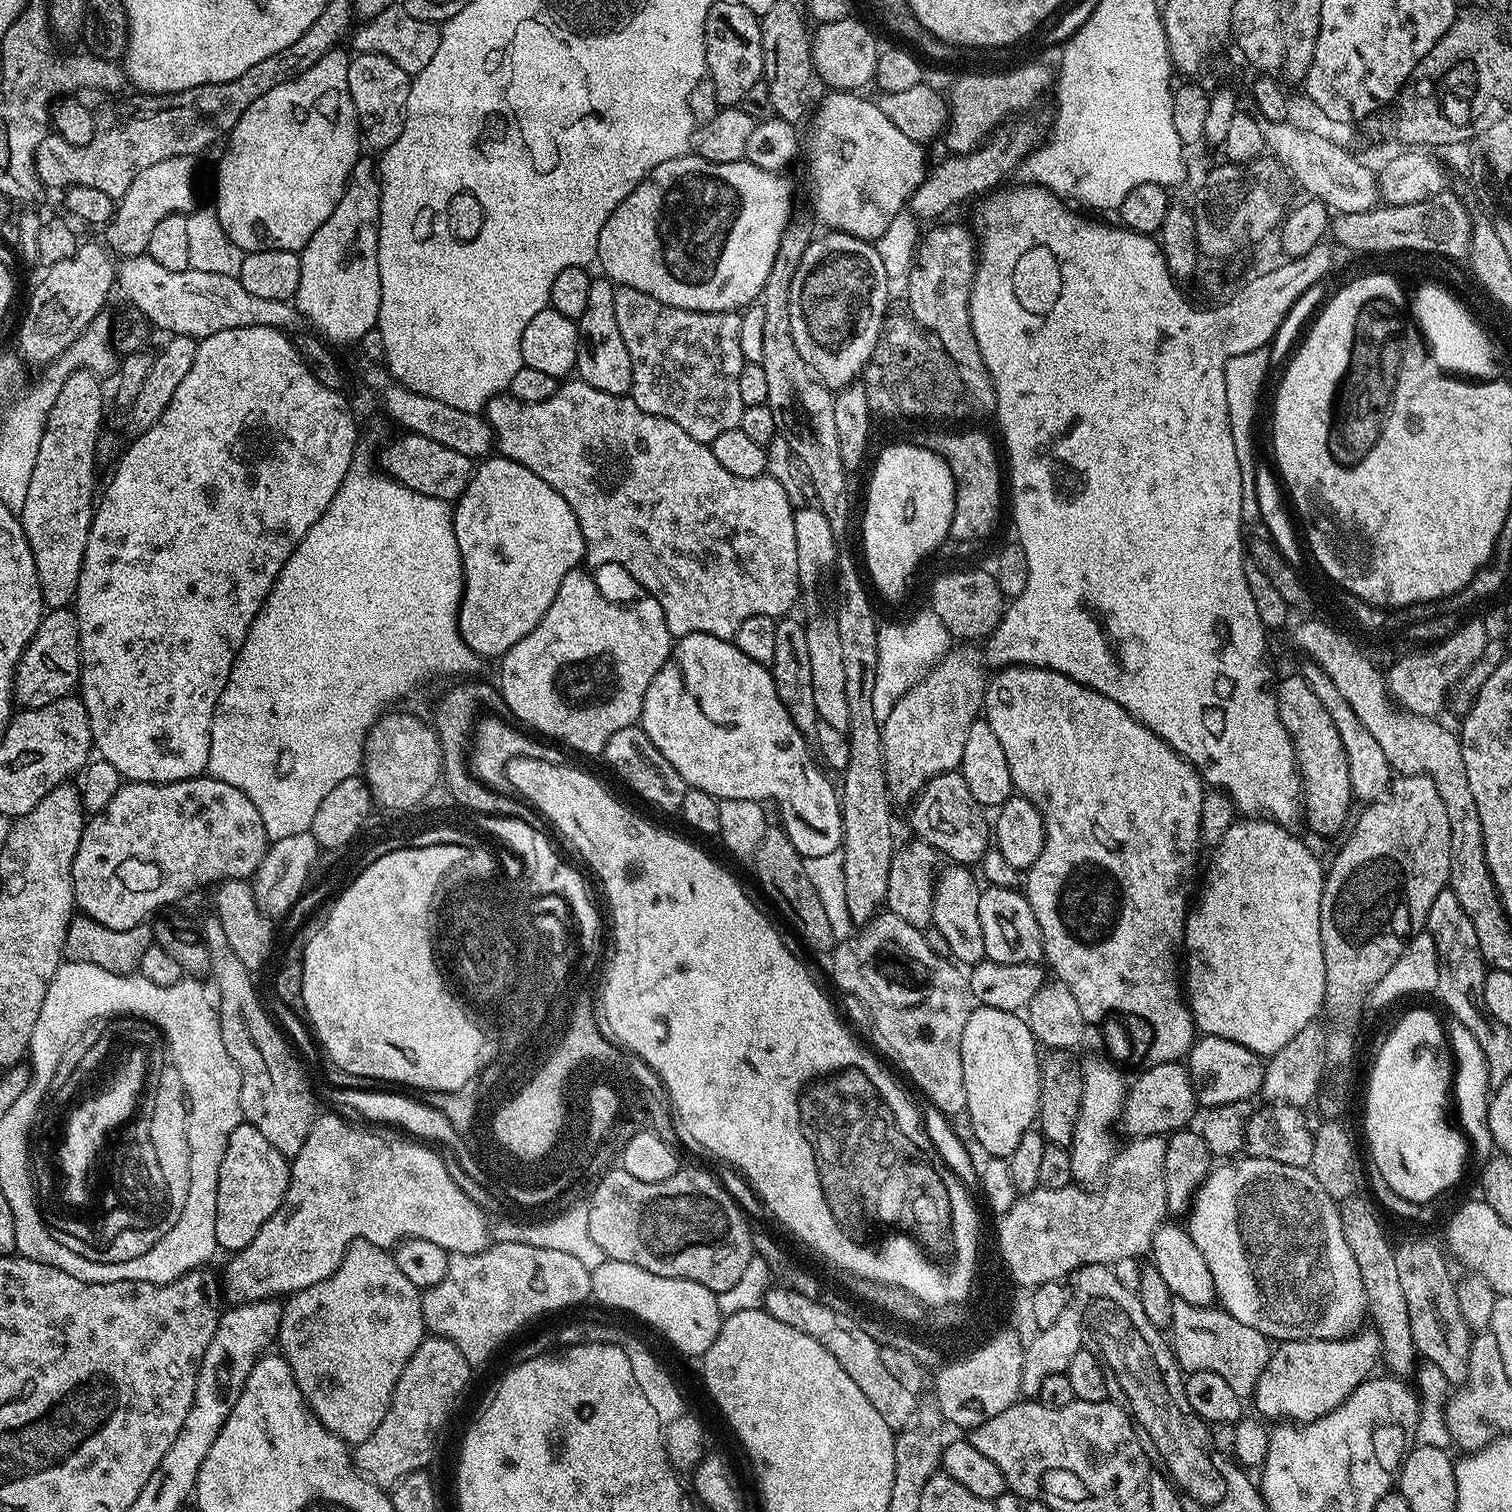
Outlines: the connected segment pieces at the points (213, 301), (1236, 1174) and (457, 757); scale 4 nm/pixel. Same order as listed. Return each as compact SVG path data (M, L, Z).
M147 254L119 261L116 284L124 296L156 328L172 336L203 338L218 330L234 330L242 326L270 326L281 330L301 323L302 317L287 300L257 298L235 276L206 274L206 270L166 270Z
M1249 1155L1240 1159L1213 1167L1196 1189L1186 1216L1190 1238L1206 1258L1210 1278L1214 1278L1219 1307L1238 1322L1254 1326L1272 1342L1343 1340L1363 1325L1368 1303L1358 1262L1354 1262L1346 1234L1342 1234L1340 1204L1322 1190L1322 1182L1314 1178L1311 1167L1286 1166Z
M464 678L459 682L454 682L450 686L448 696L444 698L440 705L439 725L441 739L445 744L445 763L448 764L448 780L452 786L452 791L465 804L469 804L469 811L478 812L488 816L506 816L514 820L519 820L521 825L532 826L532 815L537 811L531 804L515 795L498 795L489 788L478 777L472 775L469 768L469 747L472 742L473 727L481 714L500 714L505 711L504 697L500 695L500 689L495 683L487 684L480 678Z

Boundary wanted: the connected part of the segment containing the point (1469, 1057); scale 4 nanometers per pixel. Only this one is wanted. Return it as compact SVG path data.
M1452 1020L1446 1028L1446 1035L1449 1041L1449 1051L1453 1055L1454 1073L1453 1073L1453 1091L1452 1098L1454 1108L1458 1110L1458 1124L1461 1131L1469 1141L1473 1159L1479 1162L1487 1161L1495 1151L1493 1135L1490 1134L1488 1120L1490 1093L1492 1083L1489 1078L1489 1066L1486 1062L1485 1054L1482 1053L1481 1046L1474 1039L1474 1034L1467 1030L1457 1020Z

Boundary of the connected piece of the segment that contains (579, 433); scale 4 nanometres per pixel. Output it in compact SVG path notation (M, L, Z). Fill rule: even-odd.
M572 378L564 383L561 383L559 387L557 387L556 393L550 398L546 398L546 402L522 402L518 398L514 398L511 394L495 396L487 406L486 419L489 426L492 427L494 444L498 449L499 455L510 458L522 466L526 466L526 470L534 470L534 474L538 474L538 478L542 478L542 482L546 482L546 486L554 486L554 490L558 490L558 494L562 494L562 498L566 498L570 510L574 510L574 518L578 518L578 526L582 530L582 538L584 539L584 560L586 561L587 567L592 569L600 568L603 564L617 564L622 571L629 572L629 574L644 587L643 591L647 593L647 595L653 596L658 602L658 606L662 606L662 614L666 618L666 626L674 638L688 636L691 632L697 632L698 634L710 634L714 638L722 638L723 640L731 641L736 635L738 626L742 626L742 622L746 622L746 618L754 618L755 616L770 616L773 618L787 617L789 613L791 613L788 611L795 606L796 599L802 595L802 589L800 586L800 579L798 578L798 546L794 539L794 505L787 496L787 492L782 484L774 479L774 477L767 474L754 478L738 478L738 474L730 474L730 470L724 469L723 466L719 464L718 458L714 458L714 454L709 445L698 442L694 438L690 438L690 434L686 434L686 430L682 430L682 426L678 426L678 422L670 422L670 418L662 418L654 414L646 414L646 410L638 410L638 406L632 401L631 395L625 394L619 396L618 394L610 394L606 390L594 390L594 386L590 386L585 380L579 378Z

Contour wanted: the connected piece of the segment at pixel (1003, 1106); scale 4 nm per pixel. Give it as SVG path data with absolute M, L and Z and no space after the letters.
M981 1006L973 1007L972 1013L966 1018L966 1026L962 1030L962 1042L960 1043L960 1053L962 1054L962 1078L966 1082L966 1117L972 1123L971 1135L978 1142L982 1142L982 1146L986 1146L986 1150L992 1156L1002 1156L1007 1158L1010 1154L1014 1154L1022 1134L1026 1134L1037 1123L1038 1113L1040 1110L1040 1069L1042 1067L1042 1056L1039 1056L1038 1045L1034 1034L1030 1030L1027 1019L1023 1015L1015 1012L1007 1012L1006 1010L992 1009Z

